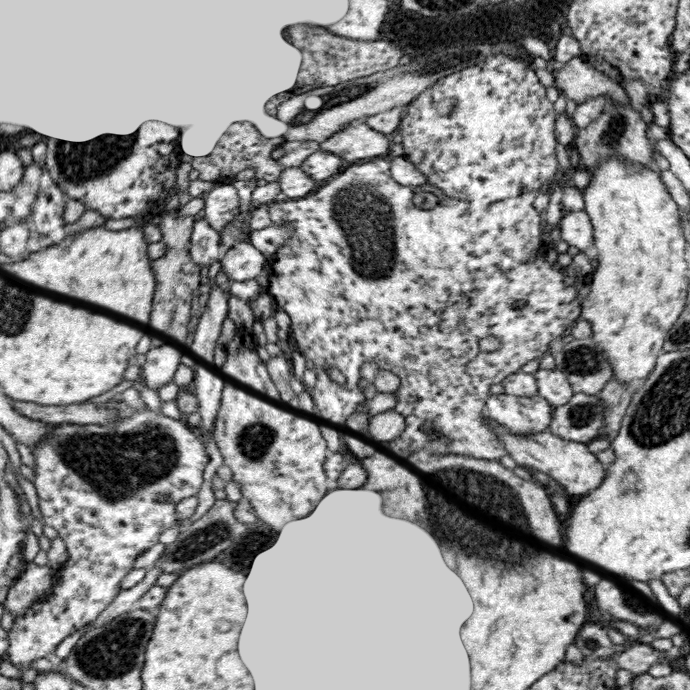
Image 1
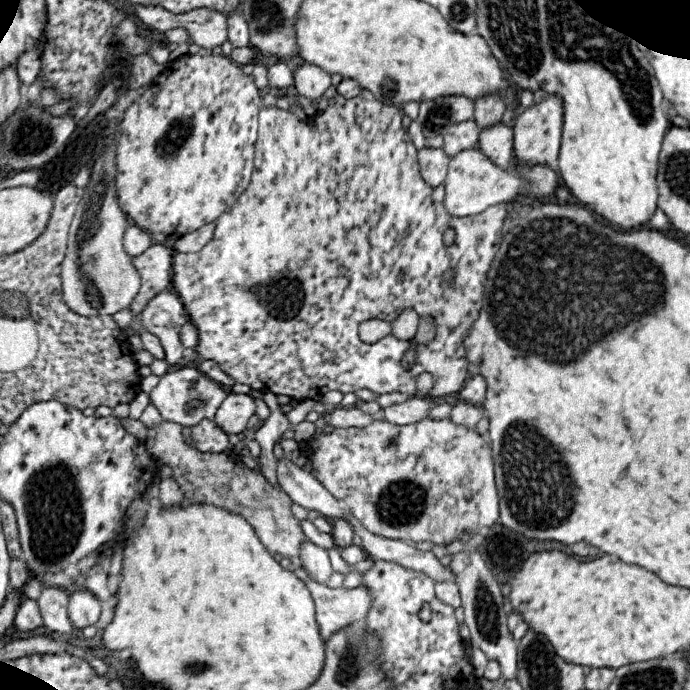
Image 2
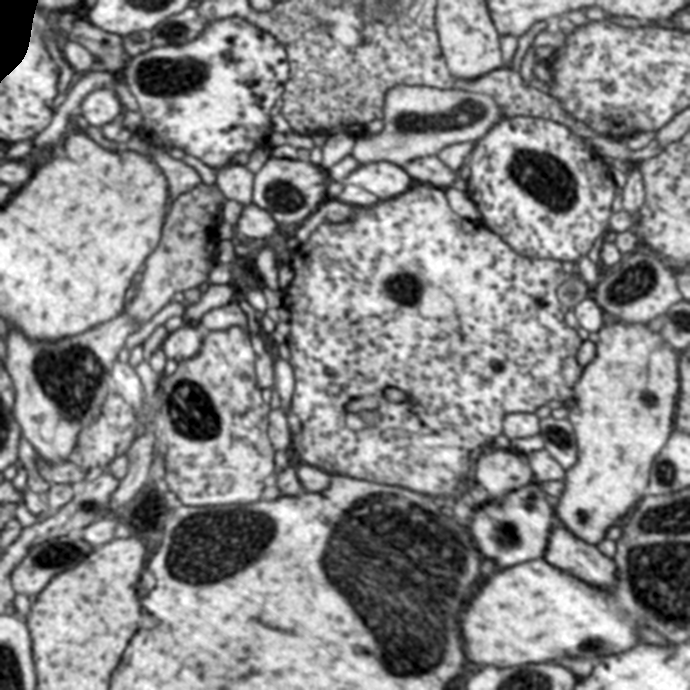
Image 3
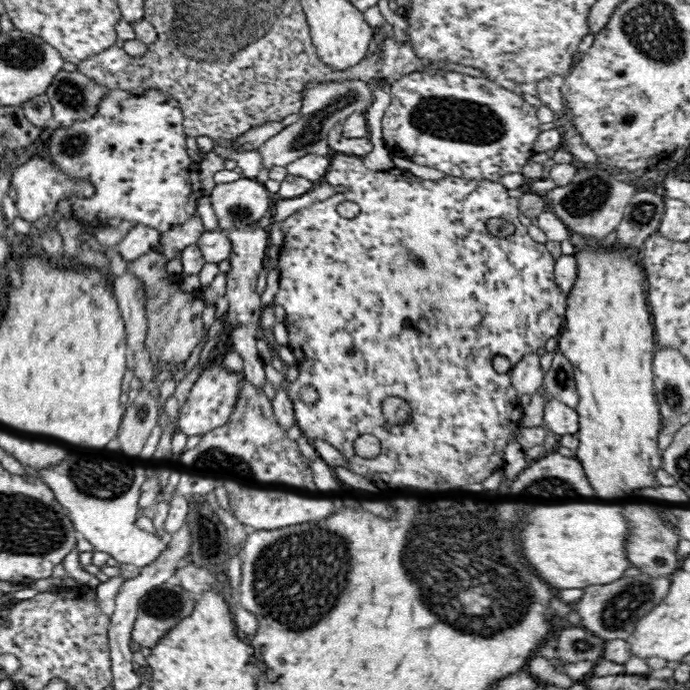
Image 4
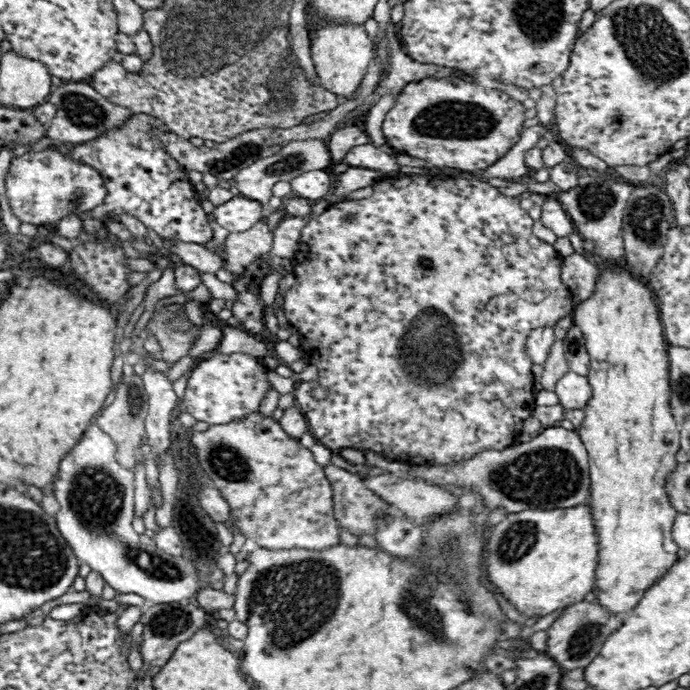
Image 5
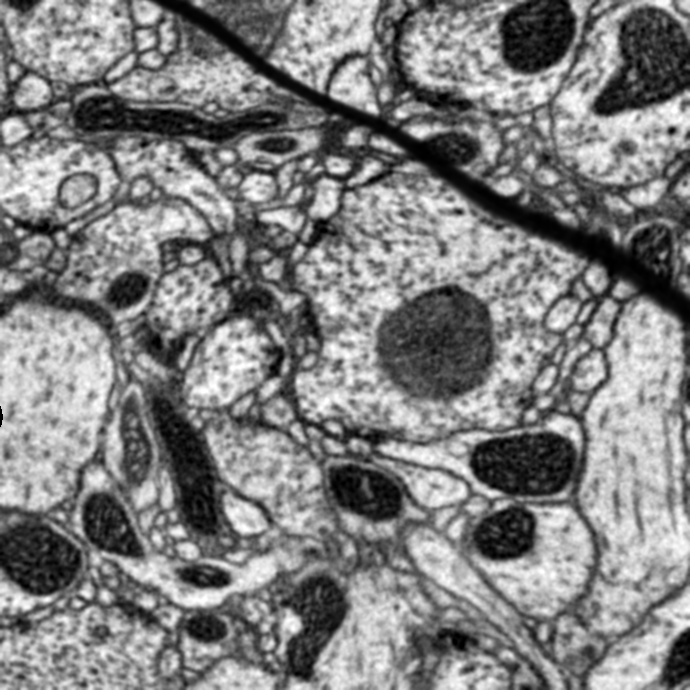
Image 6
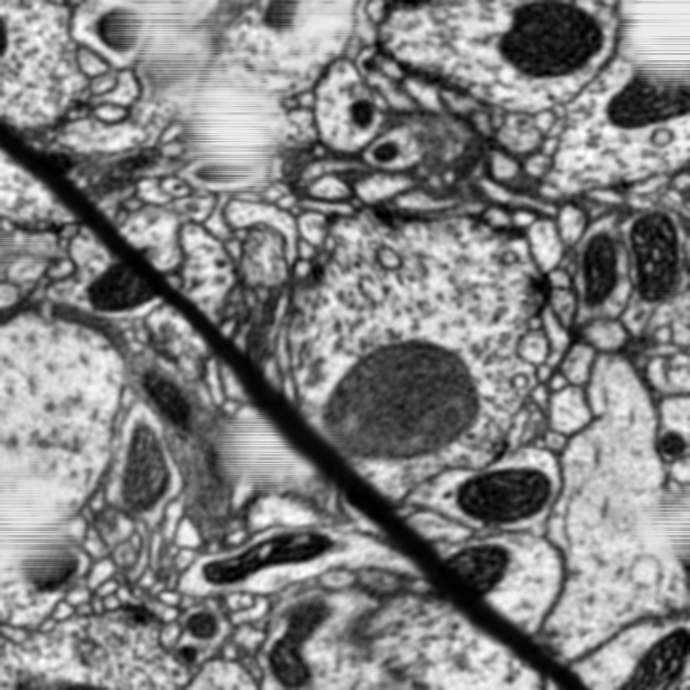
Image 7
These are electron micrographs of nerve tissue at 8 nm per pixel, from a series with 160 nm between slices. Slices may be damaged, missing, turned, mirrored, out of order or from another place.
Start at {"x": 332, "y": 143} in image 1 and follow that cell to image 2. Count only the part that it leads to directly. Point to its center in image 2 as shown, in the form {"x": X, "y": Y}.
{"x": 153, "y": 266}

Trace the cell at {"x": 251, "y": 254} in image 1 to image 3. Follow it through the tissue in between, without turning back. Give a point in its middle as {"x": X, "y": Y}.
{"x": 255, "y": 224}

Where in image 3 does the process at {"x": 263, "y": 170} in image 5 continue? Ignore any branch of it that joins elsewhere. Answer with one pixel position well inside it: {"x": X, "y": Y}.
{"x": 418, "y": 121}

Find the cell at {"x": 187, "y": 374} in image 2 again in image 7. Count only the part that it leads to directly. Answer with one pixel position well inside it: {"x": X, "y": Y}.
{"x": 243, "y": 215}

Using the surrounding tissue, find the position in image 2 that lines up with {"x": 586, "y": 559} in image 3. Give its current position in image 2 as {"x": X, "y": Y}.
{"x": 556, "y": 110}

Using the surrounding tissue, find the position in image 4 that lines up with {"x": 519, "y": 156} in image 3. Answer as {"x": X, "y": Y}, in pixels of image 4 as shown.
{"x": 426, "y": 104}

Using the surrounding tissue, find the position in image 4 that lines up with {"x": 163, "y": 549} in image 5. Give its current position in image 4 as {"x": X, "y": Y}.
{"x": 169, "y": 533}

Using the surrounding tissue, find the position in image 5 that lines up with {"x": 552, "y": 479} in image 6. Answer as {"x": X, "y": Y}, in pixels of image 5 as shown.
{"x": 551, "y": 491}

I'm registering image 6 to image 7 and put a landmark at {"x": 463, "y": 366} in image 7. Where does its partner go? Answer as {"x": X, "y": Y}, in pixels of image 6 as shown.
{"x": 494, "y": 320}

